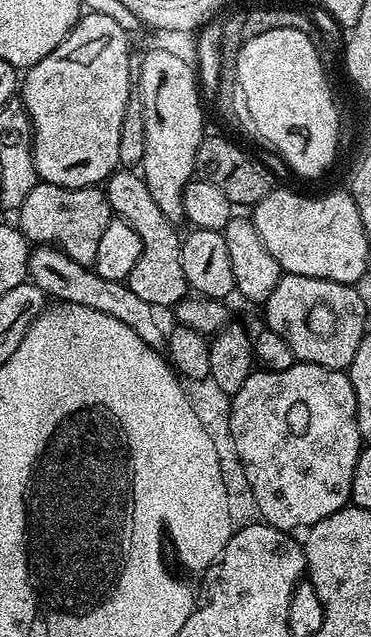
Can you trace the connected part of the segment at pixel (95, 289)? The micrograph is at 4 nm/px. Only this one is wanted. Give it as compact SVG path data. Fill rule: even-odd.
M54 245L31 247L27 273L30 282L36 283L52 300L109 313L109 317L117 317L117 321L129 325L129 329L133 329L133 333L137 333L137 337L141 337L141 341L145 341L145 345L153 350L162 352L166 348L167 335L165 327L163 331L158 317L155 316L158 315L156 308L151 307L149 301L141 301L141 297L137 297L137 293L133 293L133 289L129 289L126 282L109 281L109 277L101 277L94 269L73 261L73 257L69 257Z

